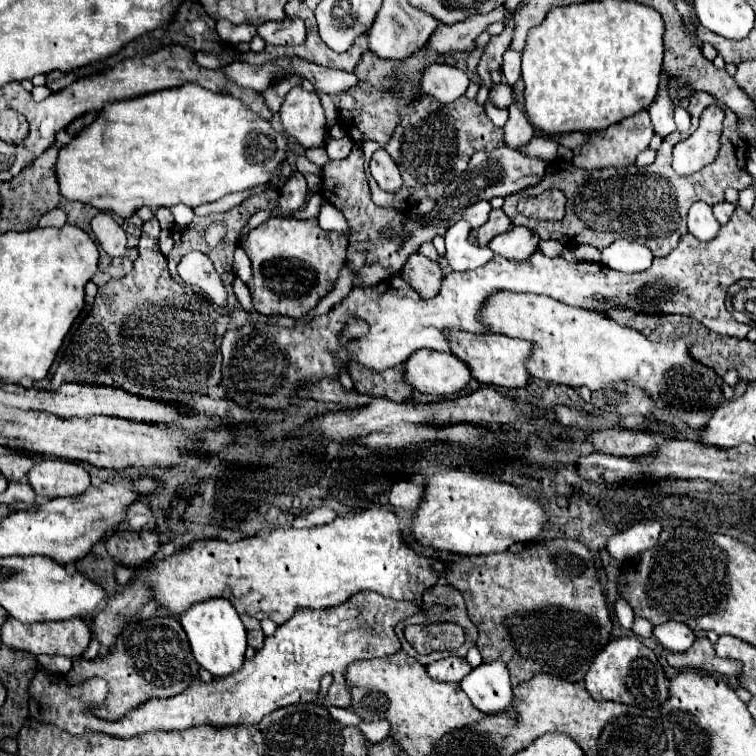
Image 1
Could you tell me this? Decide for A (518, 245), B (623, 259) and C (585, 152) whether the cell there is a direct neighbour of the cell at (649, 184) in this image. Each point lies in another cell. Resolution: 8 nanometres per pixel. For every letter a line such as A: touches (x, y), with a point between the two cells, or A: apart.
A: touches (528, 229)
B: touches (632, 241)
C: touches (599, 169)

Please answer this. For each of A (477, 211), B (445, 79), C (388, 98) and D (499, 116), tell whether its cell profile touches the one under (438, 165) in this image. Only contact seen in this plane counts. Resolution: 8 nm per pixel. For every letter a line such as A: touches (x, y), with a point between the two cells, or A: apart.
A: apart
B: touches (439, 99)
C: touches (397, 120)
D: touches (490, 119)

